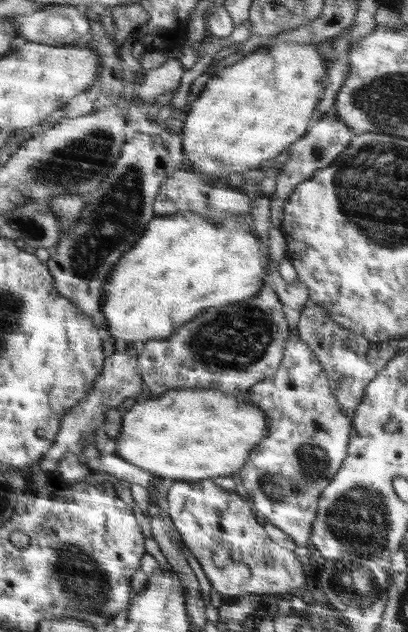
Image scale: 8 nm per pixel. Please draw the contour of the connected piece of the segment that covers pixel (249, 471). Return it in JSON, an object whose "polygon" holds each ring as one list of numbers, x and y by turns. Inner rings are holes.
{"polygon":[[294,331,289,333,284,357,273,379,253,385,245,400,251,402,253,406,259,406,267,414,269,431,265,439,253,447,247,464,239,471,242,485,249,494,249,501,255,513,262,521,275,525,287,533,297,546,307,547,320,496,347,458,351,418,343,413,339,401,329,389,326,373,317,355]]}

